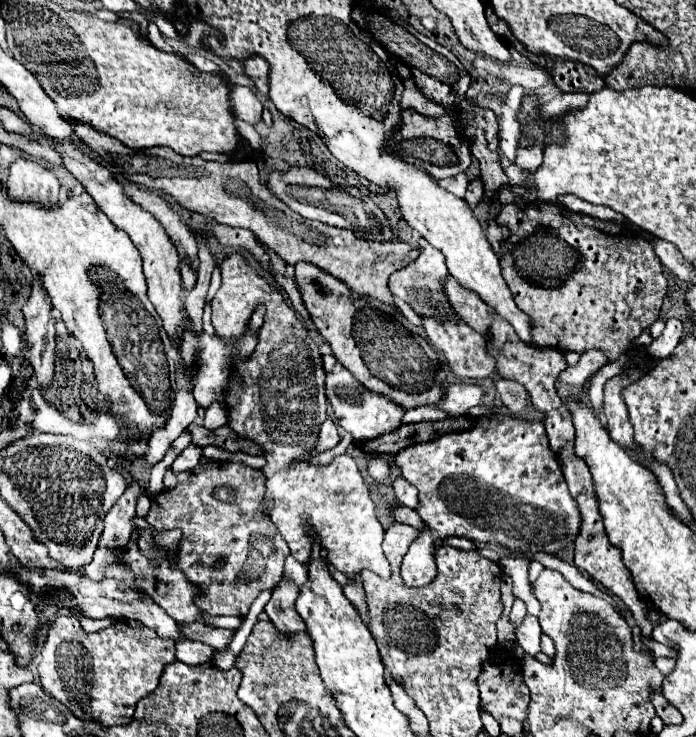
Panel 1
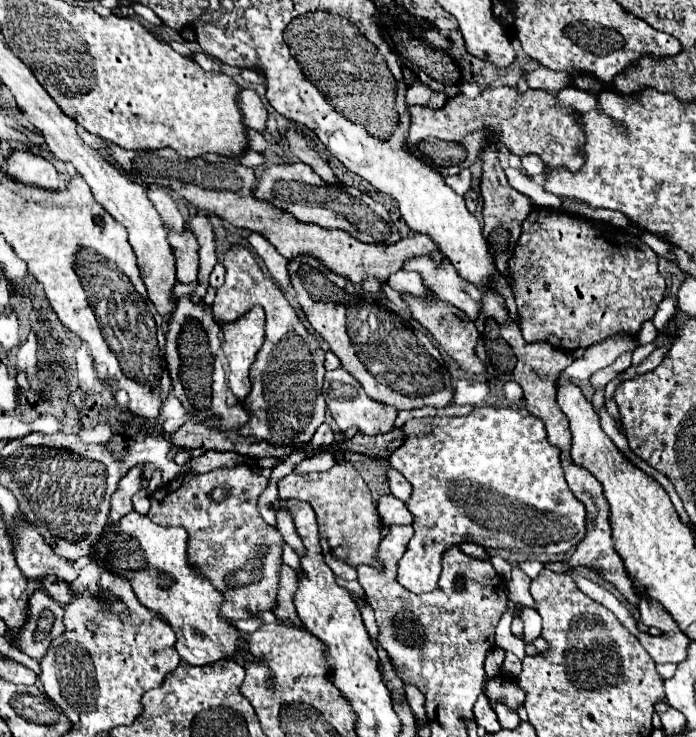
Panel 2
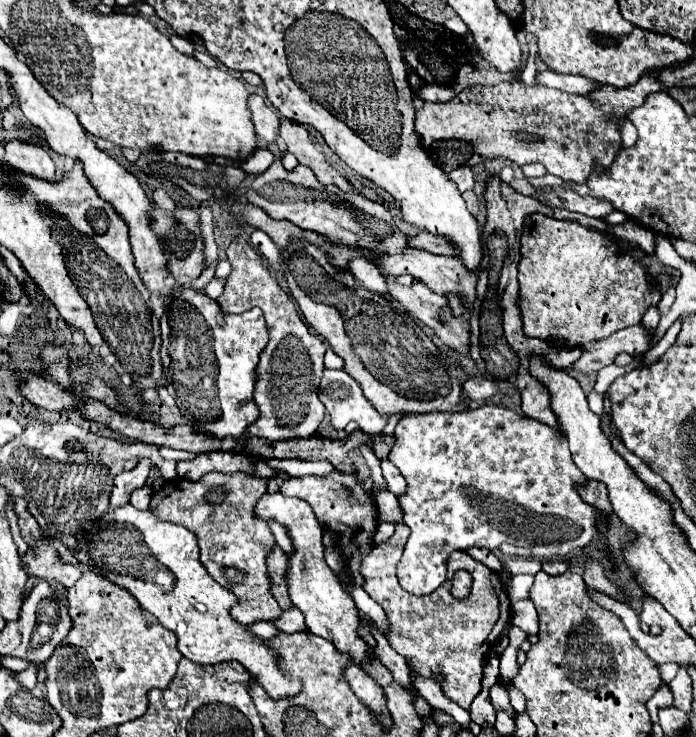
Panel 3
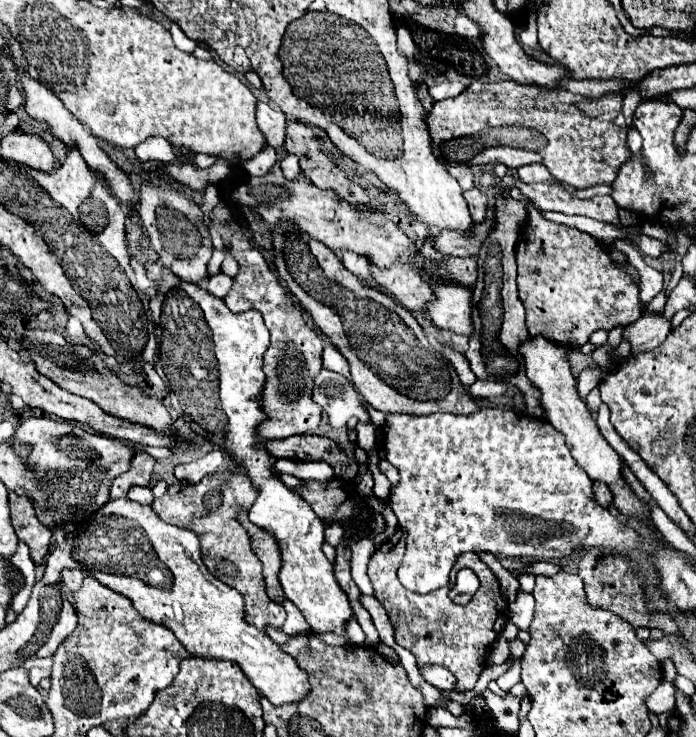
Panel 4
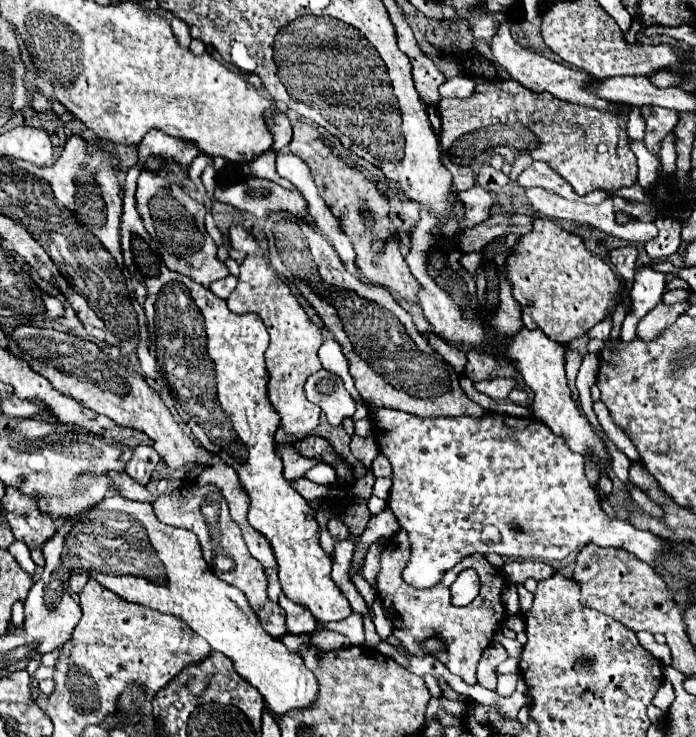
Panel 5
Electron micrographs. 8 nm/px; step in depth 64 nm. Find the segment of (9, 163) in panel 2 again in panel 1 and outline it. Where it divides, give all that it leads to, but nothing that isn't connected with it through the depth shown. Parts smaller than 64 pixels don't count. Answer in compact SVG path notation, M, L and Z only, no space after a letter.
M18 158L10 164L10 174L6 180L8 196L20 202L38 202L42 206L56 206L60 194L60 182L50 168Z

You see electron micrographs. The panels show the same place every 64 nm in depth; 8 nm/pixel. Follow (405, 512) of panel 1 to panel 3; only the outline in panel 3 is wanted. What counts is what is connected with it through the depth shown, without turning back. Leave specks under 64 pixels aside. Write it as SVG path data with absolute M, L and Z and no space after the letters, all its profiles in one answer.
M378 492L374 496L374 502L376 502L376 508L378 508L378 520L380 522L394 522L398 524L402 520L402 516L398 516L398 502L396 502L396 496L392 492Z

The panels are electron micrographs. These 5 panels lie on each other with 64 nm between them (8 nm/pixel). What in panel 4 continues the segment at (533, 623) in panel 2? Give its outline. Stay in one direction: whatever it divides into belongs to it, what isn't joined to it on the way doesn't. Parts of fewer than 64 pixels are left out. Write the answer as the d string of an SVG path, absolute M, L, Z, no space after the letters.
M520 592L516 602L510 606L510 620L520 628L528 630L534 614L534 596L528 592Z

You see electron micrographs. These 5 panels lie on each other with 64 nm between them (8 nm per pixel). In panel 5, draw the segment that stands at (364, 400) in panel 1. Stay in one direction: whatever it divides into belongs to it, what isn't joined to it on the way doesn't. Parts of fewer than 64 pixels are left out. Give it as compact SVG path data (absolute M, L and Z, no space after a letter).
M318 370L312 376L308 376L304 384L306 398L322 408L326 414L328 422L332 426L342 424L346 416L352 416L356 412L354 400L348 394L348 390L342 384L342 378L328 372L328 370Z

